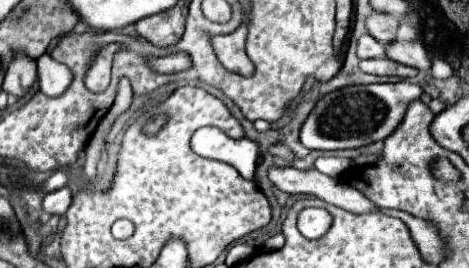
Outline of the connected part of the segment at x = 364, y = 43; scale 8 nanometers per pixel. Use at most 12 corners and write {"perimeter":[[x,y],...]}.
{"perimeter":[[360,39],[360,59],[384,57],[376,39]]}

